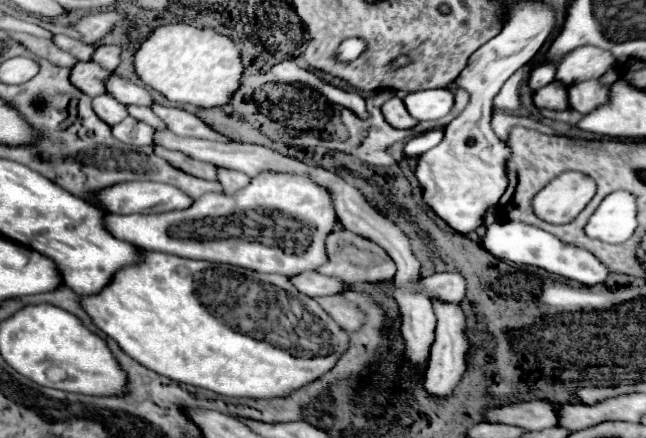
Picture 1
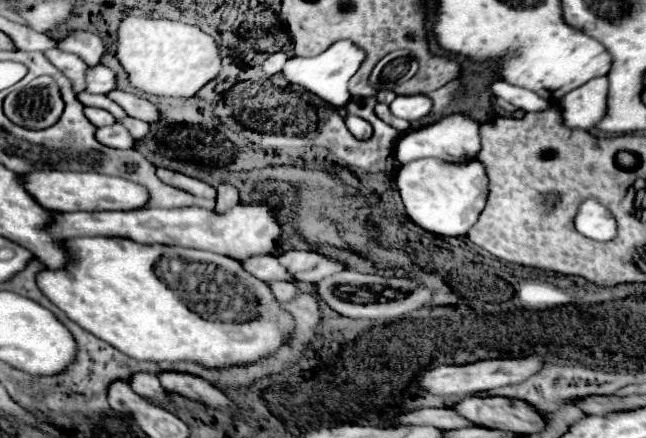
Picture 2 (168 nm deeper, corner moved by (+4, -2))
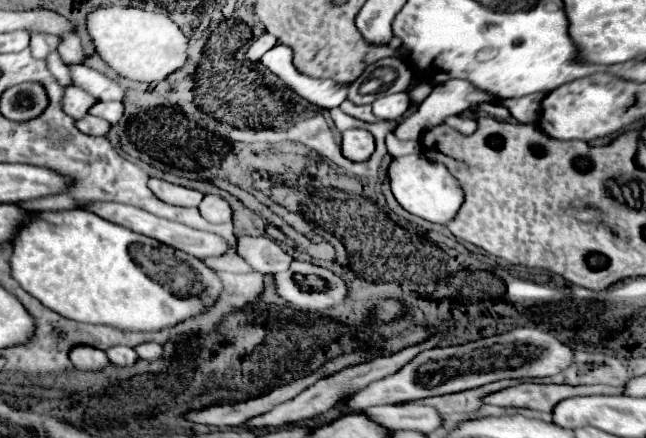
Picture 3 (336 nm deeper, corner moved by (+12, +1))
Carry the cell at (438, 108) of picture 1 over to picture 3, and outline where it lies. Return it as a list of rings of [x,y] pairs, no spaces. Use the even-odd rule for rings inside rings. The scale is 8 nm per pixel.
[[[394,93],[394,95],[384,95],[382,99],[376,99],[372,103],[372,111],[380,119],[398,119],[402,117],[410,107],[410,95],[408,93]]]

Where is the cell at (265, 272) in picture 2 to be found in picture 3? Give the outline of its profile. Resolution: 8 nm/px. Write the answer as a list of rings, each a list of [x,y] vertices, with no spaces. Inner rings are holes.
[[[94,203],[90,207],[86,207],[88,211],[100,215],[102,219],[108,219],[116,225],[122,225],[130,231],[136,231],[136,233],[142,233],[142,235],[148,235],[148,237],[154,237],[170,247],[176,247],[180,251],[186,251],[198,259],[206,259],[206,257],[218,257],[218,255],[224,255],[230,245],[226,243],[226,239],[222,239],[220,235],[214,235],[214,233],[208,233],[208,231],[198,231],[198,229],[192,229],[192,227],[186,227],[182,223],[174,223],[174,221],[168,221],[168,219],[162,219],[162,217],[156,217],[148,211],[142,211],[138,207],[132,207],[132,205],[122,205],[122,203]]]

